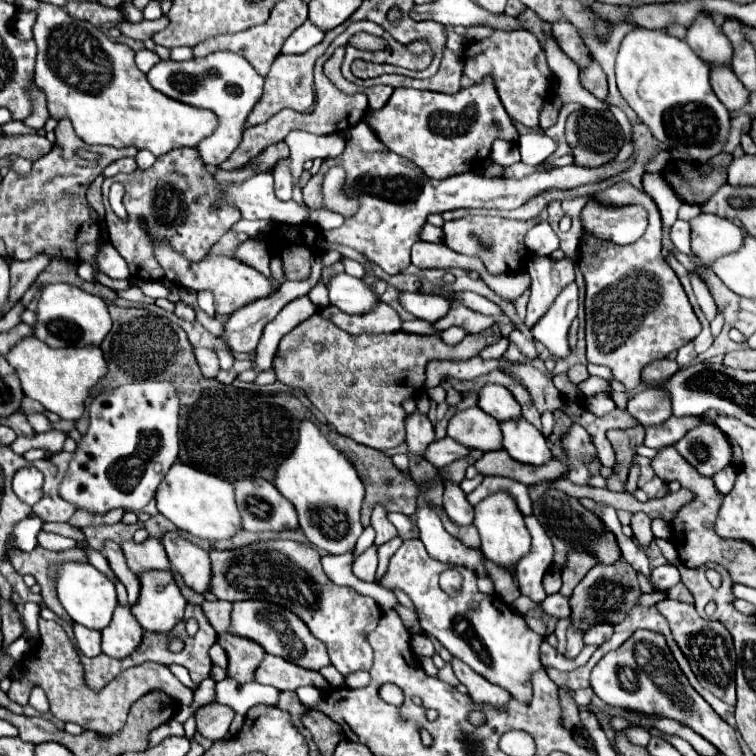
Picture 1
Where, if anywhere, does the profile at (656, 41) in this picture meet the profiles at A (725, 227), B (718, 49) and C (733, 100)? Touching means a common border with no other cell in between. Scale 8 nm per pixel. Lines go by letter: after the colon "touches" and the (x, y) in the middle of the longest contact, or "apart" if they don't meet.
A: apart
B: touches (695, 53)
C: touches (714, 92)

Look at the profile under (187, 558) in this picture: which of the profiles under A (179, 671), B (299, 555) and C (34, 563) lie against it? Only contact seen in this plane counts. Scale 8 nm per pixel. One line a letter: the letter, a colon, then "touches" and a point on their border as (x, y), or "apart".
A: apart
B: touches (210, 569)
C: apart

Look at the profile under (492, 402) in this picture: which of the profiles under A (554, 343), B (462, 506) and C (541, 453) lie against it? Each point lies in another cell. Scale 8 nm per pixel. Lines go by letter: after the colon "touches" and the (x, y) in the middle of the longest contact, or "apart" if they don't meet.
A: apart
B: apart
C: touches (510, 419)

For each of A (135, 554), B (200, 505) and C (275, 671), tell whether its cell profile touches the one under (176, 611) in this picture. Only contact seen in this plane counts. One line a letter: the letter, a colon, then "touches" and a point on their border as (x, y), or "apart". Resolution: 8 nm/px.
A: touches (153, 569)
B: apart
C: apart

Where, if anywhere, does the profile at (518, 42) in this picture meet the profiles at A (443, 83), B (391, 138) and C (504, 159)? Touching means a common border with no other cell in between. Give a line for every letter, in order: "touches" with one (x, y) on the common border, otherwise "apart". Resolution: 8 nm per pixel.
A: touches (463, 64)
B: touches (497, 94)
C: apart

